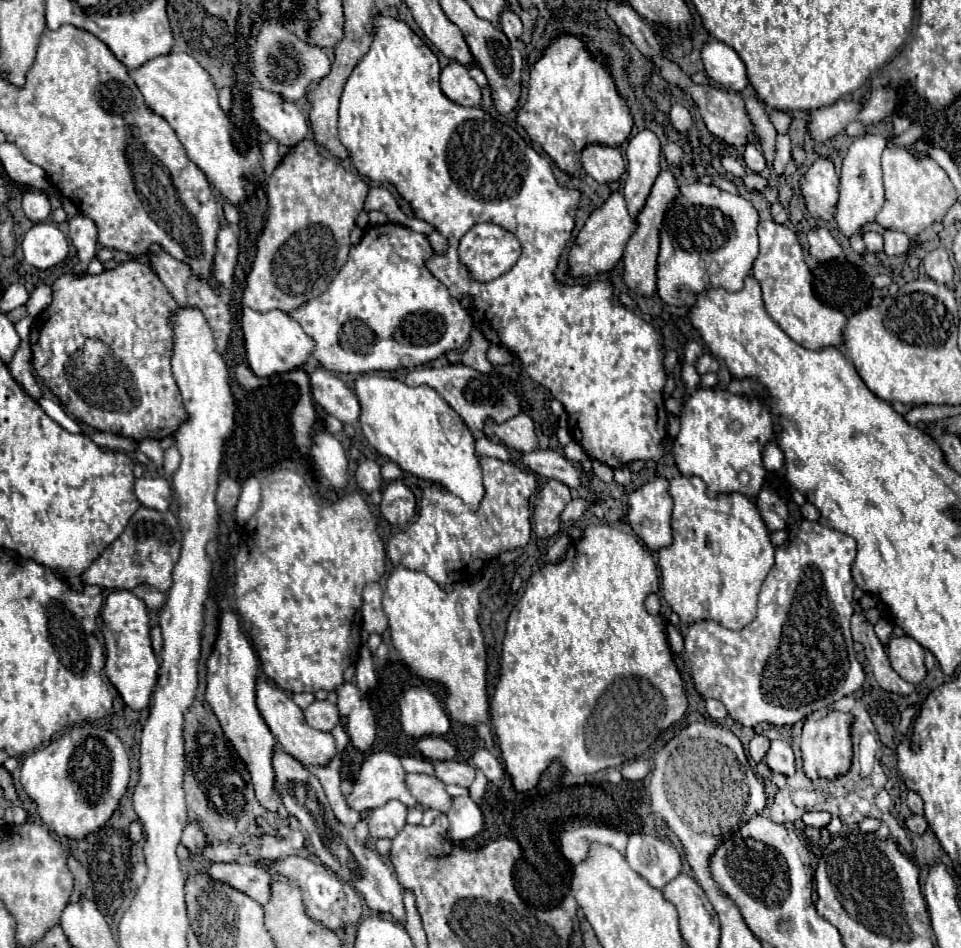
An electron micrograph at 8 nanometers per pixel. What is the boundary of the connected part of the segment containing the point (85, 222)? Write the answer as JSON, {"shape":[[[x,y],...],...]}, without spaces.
{"shape":[[[80,213],[70,221],[70,239],[76,247],[78,263],[72,265],[70,273],[86,273],[86,267],[96,259],[96,225],[90,219],[84,219]]]}

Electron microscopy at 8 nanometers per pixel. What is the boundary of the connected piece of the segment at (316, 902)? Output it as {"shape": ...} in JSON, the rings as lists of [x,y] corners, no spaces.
{"shape":[[[288,855],[284,859],[274,861],[272,869],[278,875],[288,877],[290,881],[294,881],[300,891],[302,891],[302,901],[304,901],[304,911],[310,919],[318,921],[320,925],[324,925],[330,931],[344,931],[348,925],[352,925],[352,921],[360,919],[362,913],[362,899],[360,895],[356,895],[356,891],[352,891],[350,883],[344,883],[342,879],[338,879],[332,871],[328,871],[320,861],[312,861],[306,855]]]}

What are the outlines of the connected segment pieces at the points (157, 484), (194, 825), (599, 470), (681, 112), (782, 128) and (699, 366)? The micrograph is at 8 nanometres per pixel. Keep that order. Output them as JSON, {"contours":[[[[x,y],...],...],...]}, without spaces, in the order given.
{"contours":[[[[140,477],[134,481],[134,493],[138,501],[156,511],[168,511],[170,497],[172,497],[172,487],[164,477]]],[[[192,821],[186,825],[182,843],[190,849],[190,851],[198,851],[200,847],[204,847],[208,843],[208,835],[198,827],[198,821]]],[[[592,459],[592,465],[594,465],[594,475],[598,479],[602,479],[604,483],[612,483],[614,481],[614,471],[608,465],[604,465],[600,461],[594,461],[594,459]]],[[[672,105],[672,109],[670,109],[670,123],[674,125],[676,131],[686,133],[690,129],[690,125],[692,125],[692,115],[690,115],[690,111],[686,107]]],[[[770,111],[770,121],[774,123],[778,133],[786,133],[792,123],[792,117],[786,111]]],[[[704,353],[704,355],[696,361],[696,371],[698,371],[700,375],[704,375],[704,373],[708,373],[708,371],[716,373],[716,371],[718,371],[718,361],[716,361],[710,353]]]]}

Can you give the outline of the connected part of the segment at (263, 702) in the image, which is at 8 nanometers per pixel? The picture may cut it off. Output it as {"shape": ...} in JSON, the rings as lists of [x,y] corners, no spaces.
{"shape":[[[258,681],[256,697],[258,697],[256,703],[260,703],[260,713],[264,715],[264,721],[268,723],[272,735],[276,735],[276,741],[282,745],[282,751],[292,755],[304,767],[312,767],[312,765],[324,767],[324,765],[328,765],[334,759],[334,755],[338,751],[334,747],[332,735],[308,727],[308,723],[304,721],[302,709],[280,687],[276,687],[276,685],[268,683],[268,681]]]}

